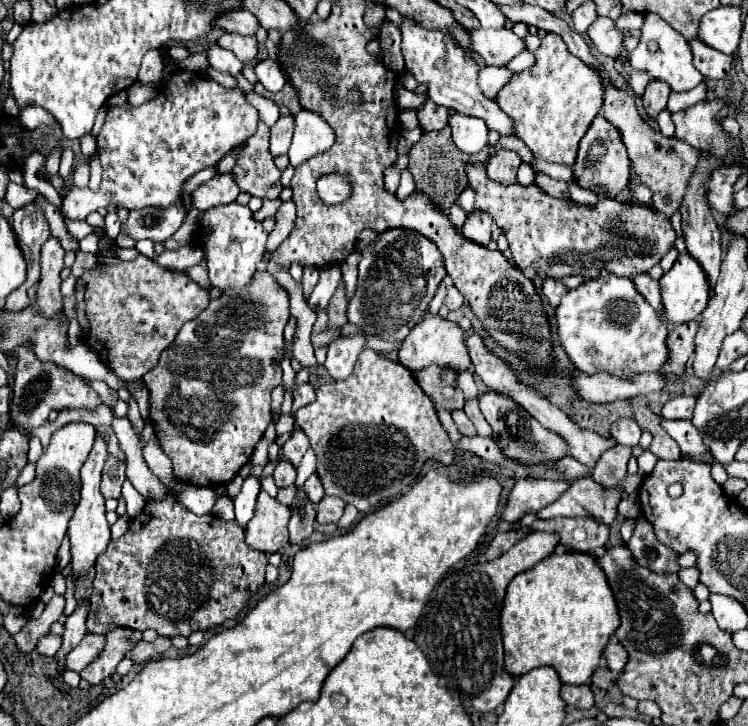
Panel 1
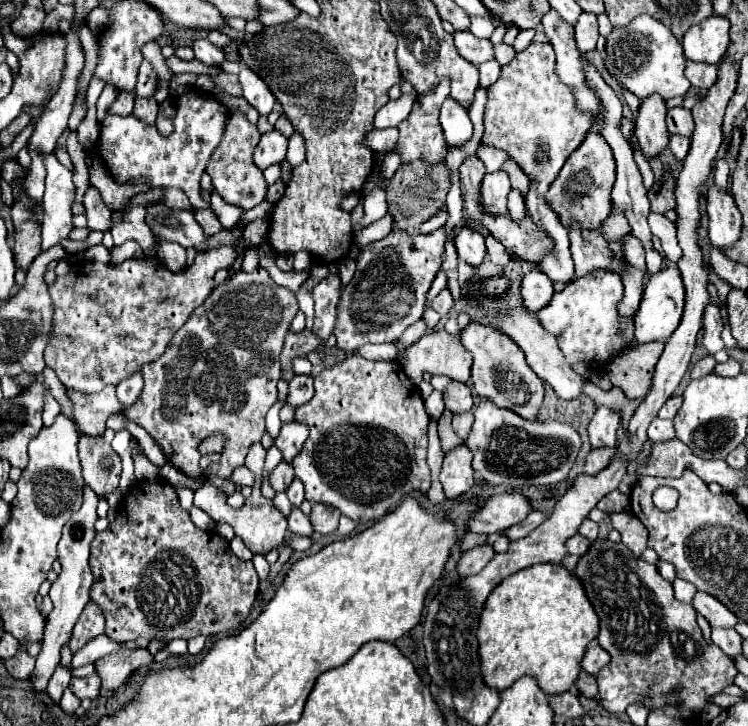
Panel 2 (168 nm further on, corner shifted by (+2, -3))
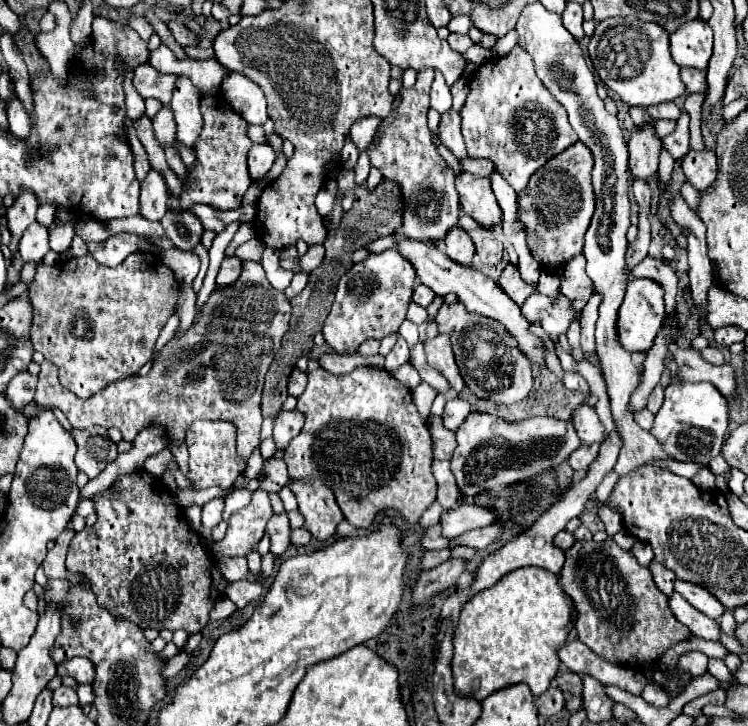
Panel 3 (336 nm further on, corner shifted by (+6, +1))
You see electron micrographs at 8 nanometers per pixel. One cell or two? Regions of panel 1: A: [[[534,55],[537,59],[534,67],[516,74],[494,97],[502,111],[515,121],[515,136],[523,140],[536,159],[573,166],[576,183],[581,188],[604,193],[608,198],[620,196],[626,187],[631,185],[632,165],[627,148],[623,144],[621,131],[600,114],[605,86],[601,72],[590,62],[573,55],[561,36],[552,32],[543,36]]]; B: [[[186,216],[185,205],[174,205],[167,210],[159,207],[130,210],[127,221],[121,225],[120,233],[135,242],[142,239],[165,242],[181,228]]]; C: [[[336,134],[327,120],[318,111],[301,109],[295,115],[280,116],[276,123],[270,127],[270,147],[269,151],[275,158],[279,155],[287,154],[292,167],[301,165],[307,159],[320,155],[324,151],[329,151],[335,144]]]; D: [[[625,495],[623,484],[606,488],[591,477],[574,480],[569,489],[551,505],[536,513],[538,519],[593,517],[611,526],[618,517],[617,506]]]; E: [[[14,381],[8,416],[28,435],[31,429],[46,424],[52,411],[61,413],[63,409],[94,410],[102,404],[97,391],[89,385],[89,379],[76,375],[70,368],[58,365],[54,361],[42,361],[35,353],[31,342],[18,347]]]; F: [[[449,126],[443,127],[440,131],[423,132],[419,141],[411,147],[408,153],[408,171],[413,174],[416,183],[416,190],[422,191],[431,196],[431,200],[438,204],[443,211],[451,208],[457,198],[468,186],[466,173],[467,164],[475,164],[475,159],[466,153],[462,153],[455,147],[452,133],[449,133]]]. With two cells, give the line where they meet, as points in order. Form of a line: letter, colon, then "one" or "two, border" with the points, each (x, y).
A: two, border (599, 114), (593, 119), (582, 136), (578, 145), (577, 157), (571, 165)
B: one
C: two, border (294, 115), (294, 131), (291, 135), (291, 142), (287, 153)
D: one
E: one
F: one

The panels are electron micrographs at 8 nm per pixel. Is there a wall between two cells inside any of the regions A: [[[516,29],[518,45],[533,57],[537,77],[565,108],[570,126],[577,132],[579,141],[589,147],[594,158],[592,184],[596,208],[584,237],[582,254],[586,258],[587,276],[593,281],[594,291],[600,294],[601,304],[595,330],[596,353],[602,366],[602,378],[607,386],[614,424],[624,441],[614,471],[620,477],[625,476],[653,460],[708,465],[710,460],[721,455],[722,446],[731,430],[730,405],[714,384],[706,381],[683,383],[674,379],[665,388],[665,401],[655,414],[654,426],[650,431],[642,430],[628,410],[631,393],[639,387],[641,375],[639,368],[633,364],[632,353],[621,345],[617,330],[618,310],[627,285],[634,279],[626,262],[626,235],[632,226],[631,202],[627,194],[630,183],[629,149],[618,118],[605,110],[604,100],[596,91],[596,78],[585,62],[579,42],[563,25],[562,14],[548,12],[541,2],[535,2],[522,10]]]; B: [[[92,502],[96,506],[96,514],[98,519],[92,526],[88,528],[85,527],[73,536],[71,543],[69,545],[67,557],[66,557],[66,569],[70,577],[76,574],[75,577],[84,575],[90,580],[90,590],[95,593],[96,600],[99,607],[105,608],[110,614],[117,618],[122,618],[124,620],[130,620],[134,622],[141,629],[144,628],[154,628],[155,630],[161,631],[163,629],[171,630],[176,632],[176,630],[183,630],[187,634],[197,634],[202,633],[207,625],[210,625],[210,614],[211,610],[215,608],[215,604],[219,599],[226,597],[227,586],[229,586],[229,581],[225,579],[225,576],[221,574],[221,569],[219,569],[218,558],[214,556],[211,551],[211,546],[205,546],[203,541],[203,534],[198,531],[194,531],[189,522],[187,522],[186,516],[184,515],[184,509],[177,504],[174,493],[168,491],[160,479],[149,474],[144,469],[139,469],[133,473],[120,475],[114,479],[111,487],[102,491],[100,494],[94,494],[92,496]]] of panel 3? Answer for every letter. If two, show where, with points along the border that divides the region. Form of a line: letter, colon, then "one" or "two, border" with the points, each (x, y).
A: two, border (650, 431), (663, 444), (664, 450), (675, 459)
B: one

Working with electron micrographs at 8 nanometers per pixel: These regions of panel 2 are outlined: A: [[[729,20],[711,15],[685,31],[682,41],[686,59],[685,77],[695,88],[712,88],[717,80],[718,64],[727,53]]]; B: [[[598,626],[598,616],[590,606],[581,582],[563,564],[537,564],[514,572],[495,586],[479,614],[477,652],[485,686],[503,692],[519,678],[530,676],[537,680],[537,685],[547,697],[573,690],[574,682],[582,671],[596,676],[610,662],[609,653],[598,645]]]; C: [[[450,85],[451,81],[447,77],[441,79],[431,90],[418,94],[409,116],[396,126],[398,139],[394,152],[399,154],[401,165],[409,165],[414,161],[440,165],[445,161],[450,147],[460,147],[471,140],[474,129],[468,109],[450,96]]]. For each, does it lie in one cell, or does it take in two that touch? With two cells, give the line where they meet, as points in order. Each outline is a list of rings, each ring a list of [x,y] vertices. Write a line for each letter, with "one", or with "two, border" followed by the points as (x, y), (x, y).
A: two, border (686, 61), (701, 61), (717, 65)
B: two, border (595, 639), (584, 649), (583, 656), (579, 662), (582, 670)
C: two, border (449, 94), (441, 102), (440, 110), (437, 114), (441, 132), (449, 147)

